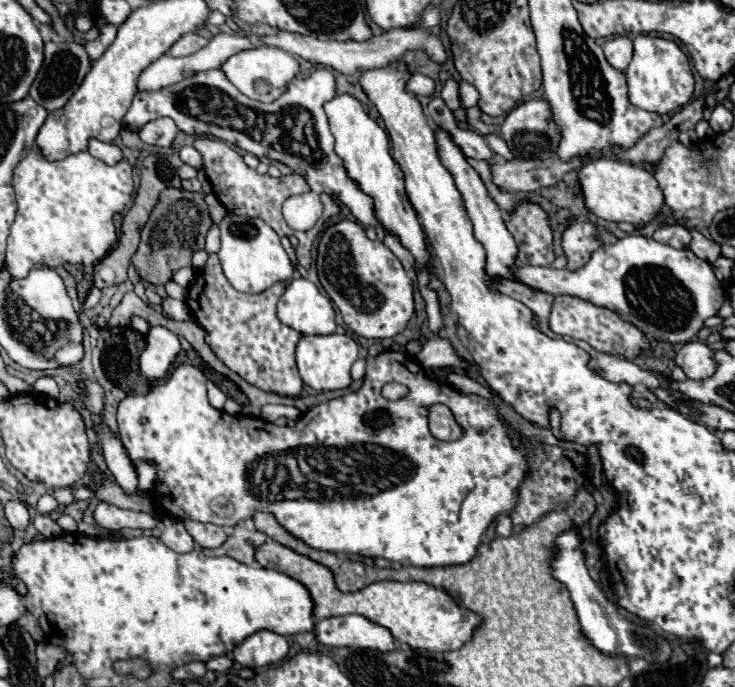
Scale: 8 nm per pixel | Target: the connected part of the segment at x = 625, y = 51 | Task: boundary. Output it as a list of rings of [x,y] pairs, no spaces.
[[[616,36],[604,42],[604,54],[612,68],[624,72],[632,60],[632,40],[628,36]]]

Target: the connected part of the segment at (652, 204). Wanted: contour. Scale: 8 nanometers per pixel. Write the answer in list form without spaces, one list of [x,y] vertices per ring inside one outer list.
[[[612,158],[590,160],[578,170],[576,182],[580,186],[584,206],[590,212],[594,212],[598,218],[608,220],[608,222],[648,224],[652,218],[658,216],[664,204],[656,178],[648,170],[630,162],[618,162]]]

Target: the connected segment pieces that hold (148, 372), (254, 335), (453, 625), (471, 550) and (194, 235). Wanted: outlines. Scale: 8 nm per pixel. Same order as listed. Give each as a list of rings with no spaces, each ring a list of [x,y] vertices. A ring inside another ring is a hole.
[[[162,326],[150,328],[150,332],[146,334],[146,348],[140,356],[142,374],[150,380],[162,378],[168,372],[178,352],[180,352],[180,342],[174,332]]]
[[[216,254],[208,256],[208,264],[204,268],[204,272],[196,274],[196,280],[190,284],[190,310],[196,316],[196,320],[202,324],[202,328],[208,334],[208,344],[212,346],[212,350],[216,352],[216,356],[230,368],[234,370],[242,380],[246,380],[248,384],[266,390],[266,392],[274,392],[280,396],[290,396],[290,398],[298,398],[302,394],[302,386],[304,382],[300,380],[298,368],[296,368],[296,344],[300,342],[302,334],[292,330],[290,326],[282,326],[282,322],[276,316],[276,302],[278,298],[284,294],[286,290],[286,282],[276,282],[274,286],[270,286],[268,290],[260,292],[260,294],[242,294],[238,290],[232,288],[232,284],[226,280],[220,260]]]
[[[266,540],[262,546],[256,548],[254,560],[262,568],[272,568],[282,574],[288,574],[290,578],[298,580],[306,586],[310,592],[310,598],[314,602],[314,618],[330,618],[330,616],[346,616],[346,614],[360,614],[386,630],[390,630],[392,638],[400,644],[410,646],[412,650],[430,650],[430,652],[446,652],[446,650],[458,650],[462,648],[470,638],[474,628],[480,626],[480,616],[474,612],[468,612],[460,608],[444,590],[434,588],[424,582],[374,582],[358,592],[344,594],[336,588],[334,576],[328,568],[308,560],[306,556],[300,556],[292,552],[290,548],[284,548],[282,544],[276,544],[274,540]]]
[[[386,350],[382,354],[378,354],[376,358],[368,358],[368,366],[366,366],[366,376],[364,376],[364,384],[358,392],[334,398],[330,402],[322,402],[314,408],[310,408],[302,418],[300,418],[300,426],[292,428],[292,426],[276,426],[272,422],[266,422],[262,418],[252,418],[252,416],[244,416],[244,414],[226,414],[224,410],[216,410],[210,406],[206,396],[207,377],[204,372],[192,364],[180,364],[174,368],[174,372],[170,374],[168,382],[164,384],[154,384],[148,388],[148,392],[144,396],[126,396],[120,404],[118,404],[118,432],[124,444],[124,450],[128,452],[130,460],[134,466],[138,466],[140,460],[146,462],[154,462],[158,466],[158,474],[156,474],[156,482],[152,488],[152,500],[156,502],[156,506],[164,512],[170,514],[172,518],[184,520],[198,520],[198,522],[212,522],[216,526],[236,526],[240,520],[244,518],[252,518],[256,512],[268,512],[272,514],[278,524],[288,530],[294,538],[302,540],[306,546],[316,548],[316,550],[324,550],[324,552],[342,552],[342,554],[360,554],[360,556],[370,556],[370,558],[386,558],[390,562],[400,562],[402,566],[424,566],[424,568],[432,568],[432,566],[452,566],[452,564],[466,564],[468,560],[472,560],[472,556],[476,554],[476,548],[480,544],[480,538],[484,534],[484,530],[488,528],[490,520],[494,518],[494,514],[498,512],[510,512],[512,504],[516,504],[516,486],[520,484],[520,478],[524,474],[522,468],[526,468],[526,460],[524,460],[524,452],[520,452],[520,448],[512,448],[512,440],[508,434],[508,428],[504,424],[504,420],[498,416],[496,406],[488,400],[488,398],[480,398],[476,394],[462,394],[458,390],[454,390],[448,384],[438,384],[432,382],[424,376],[422,368],[406,354],[402,352],[394,352],[394,350]],[[386,382],[400,382],[404,386],[410,388],[410,396],[400,400],[400,402],[388,402],[386,398],[382,398],[380,390]],[[432,404],[446,404],[456,422],[462,426],[464,436],[456,442],[442,442],[436,440],[430,430],[428,430],[428,406]],[[368,410],[386,410],[388,414],[388,422],[372,428],[364,416],[368,414]],[[276,448],[290,448],[288,452],[276,452]],[[460,532],[464,532],[464,540],[468,540],[468,544],[462,542]],[[428,540],[428,542],[426,542]]]
[[[166,188],[160,192],[160,200],[154,206],[150,220],[142,228],[142,240],[132,256],[132,264],[144,282],[164,286],[174,272],[192,264],[194,250],[204,248],[206,232],[212,226],[208,206],[202,192],[188,192],[180,188]]]

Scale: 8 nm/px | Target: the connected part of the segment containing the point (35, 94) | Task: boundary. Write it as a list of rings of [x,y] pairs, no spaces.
[[[72,40],[66,42],[46,42],[44,48],[44,64],[30,88],[30,98],[34,102],[38,102],[40,106],[44,106],[48,112],[54,112],[58,108],[62,108],[70,96],[76,92],[76,88],[82,84],[86,72],[90,70],[90,58],[84,50],[82,44],[76,44]]]

